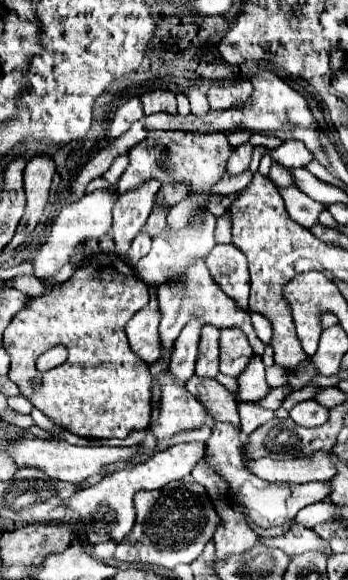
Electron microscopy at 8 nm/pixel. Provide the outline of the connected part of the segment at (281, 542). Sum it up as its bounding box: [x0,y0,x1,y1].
[258,523,332,557]

